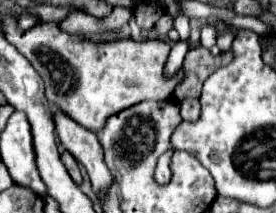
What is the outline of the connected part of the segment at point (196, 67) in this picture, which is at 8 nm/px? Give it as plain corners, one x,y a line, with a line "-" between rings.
197,48
191,50
185,56
183,62
183,72
185,72
185,80
181,82
181,86
177,86
175,90
175,98
181,102
185,98
199,98
201,96
201,86
203,82
221,66
221,62
231,62
229,54
221,54
221,56
213,56
209,50
205,48

